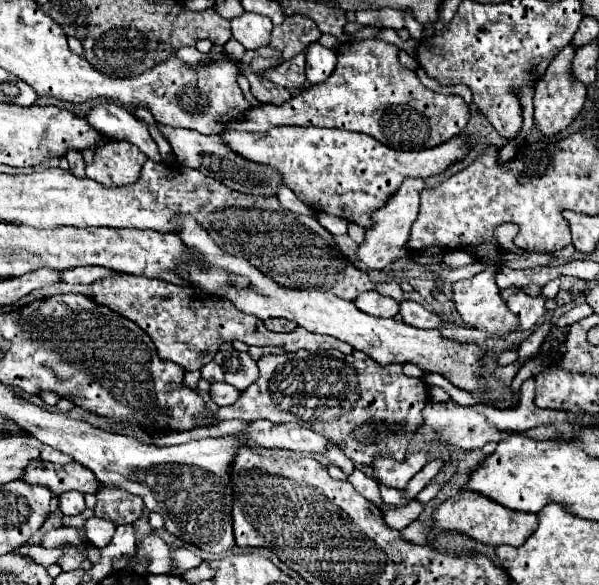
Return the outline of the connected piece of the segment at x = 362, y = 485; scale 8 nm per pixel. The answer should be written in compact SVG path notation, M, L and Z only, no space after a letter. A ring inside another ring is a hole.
M354 469L350 475L348 475L348 481L354 485L354 489L364 495L368 501L372 501L374 505L378 507L384 507L384 499L380 497L380 489L378 489L378 483L368 479L368 475L364 475L360 469Z

